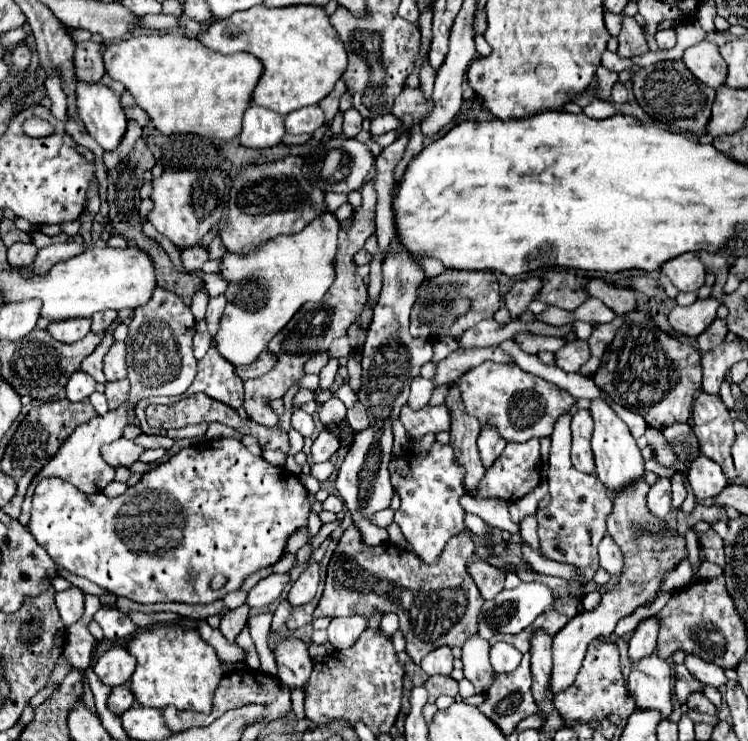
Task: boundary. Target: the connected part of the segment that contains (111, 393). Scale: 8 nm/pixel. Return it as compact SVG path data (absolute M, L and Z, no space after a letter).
M123 379L123 381L113 381L113 383L105 383L105 395L107 395L107 403L109 403L109 409L115 411L117 407L121 405L127 405L129 403L129 381Z

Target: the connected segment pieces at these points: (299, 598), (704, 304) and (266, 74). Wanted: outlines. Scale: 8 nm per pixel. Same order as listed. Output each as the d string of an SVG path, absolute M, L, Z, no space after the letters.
M309 563L303 573L299 575L299 579L291 585L289 591L289 603L291 605L303 605L309 603L315 597L319 585L319 563Z
M697 299L689 307L673 307L669 313L669 325L673 331L683 333L687 337L701 335L715 319L715 311L719 307L719 301L715 299Z
M257 5L245 11L237 11L227 19L215 21L197 39L211 51L229 55L245 51L255 55L263 65L263 75L253 91L253 103L271 109L279 115L287 115L305 105L317 105L337 83L347 67L347 53L343 41L329 23L323 7L295 5L271 9Z

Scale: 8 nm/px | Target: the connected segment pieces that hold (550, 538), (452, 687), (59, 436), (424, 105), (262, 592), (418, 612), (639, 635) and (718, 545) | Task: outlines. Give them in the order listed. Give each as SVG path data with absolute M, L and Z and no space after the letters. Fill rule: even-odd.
M563 413L551 435L551 451L549 451L549 493L551 503L545 509L537 511L537 535L539 535L539 551L561 563L571 563L579 567L583 579L579 583L587 583L593 579L599 569L597 545L607 533L607 517L613 511L613 499L603 489L603 483L595 475L587 475L577 471L571 465L571 413Z
M429 677L425 681L425 689L429 693L429 699L427 703L435 703L435 699L439 695L457 695L457 681L453 681L451 677Z
M61 399L61 401L47 401L41 403L37 407L33 407L25 419L21 421L21 425L17 427L15 435L11 437L11 441L7 443L7 449L3 453L1 459L1 471L5 471L5 475L13 477L17 483L17 493L13 495L13 499L3 507L3 511L9 517L19 517L21 513L21 501L25 497L25 491L29 487L29 483L33 481L33 477L39 473L39 469L43 469L43 465L55 457L55 453L59 451L59 445L63 445L63 439L67 439L75 427L87 423L89 419L93 419L97 413L93 409L93 405L89 403L89 399L85 401L69 401L69 399Z
M405 87L403 93L395 101L393 115L403 119L403 131L407 131L413 123L421 123L423 117L427 117L431 113L431 107L433 107L431 103L433 101L425 99L421 89Z
M271 573L267 579L261 579L261 581L249 591L245 603L247 603L251 609L267 607L267 605L271 605L273 601L279 599L279 595L281 595L281 591L285 589L287 583L289 583L289 575L287 575L287 573L283 573L283 575Z
M349 527L341 535L329 561L325 591L313 617L373 617L395 613L407 641L405 651L413 663L419 665L421 659L437 647L461 647L467 637L477 633L483 597L467 573L473 551L475 543L471 533L463 531L447 543L435 563L423 565L415 553L397 549L397 545L383 543L377 545L377 549L369 547L361 539L359 529ZM405 593L409 593L409 601Z
M653 617L639 623L639 627L635 629L635 635L629 641L629 659L631 659L631 663L637 663L643 657L649 657L655 651L657 627L659 625Z
M709 529L707 533L697 533L697 531L695 531L695 537L697 537L697 541L699 541L701 551L705 553L705 559L723 567L723 565L725 565L723 539L721 539L713 529Z

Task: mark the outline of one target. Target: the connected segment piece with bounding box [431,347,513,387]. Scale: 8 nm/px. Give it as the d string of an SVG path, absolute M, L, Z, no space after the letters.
M485 347L485 349L457 349L449 357L437 363L433 383L435 387L451 385L457 377L461 377L467 369L481 365L483 361L513 361L509 355L505 355L499 347Z

